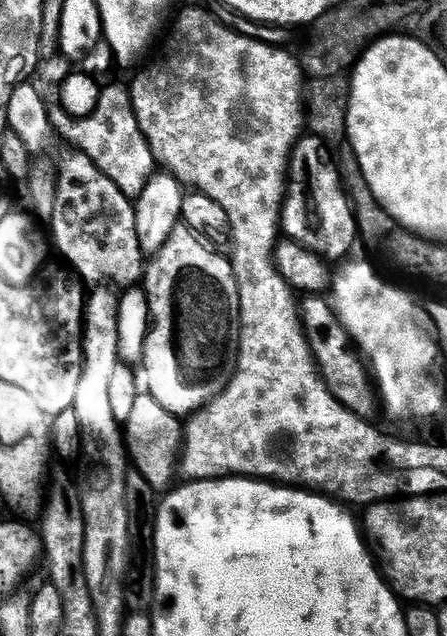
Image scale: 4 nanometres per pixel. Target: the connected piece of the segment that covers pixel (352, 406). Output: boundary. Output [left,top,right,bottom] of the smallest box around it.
[301,294,377,418]

